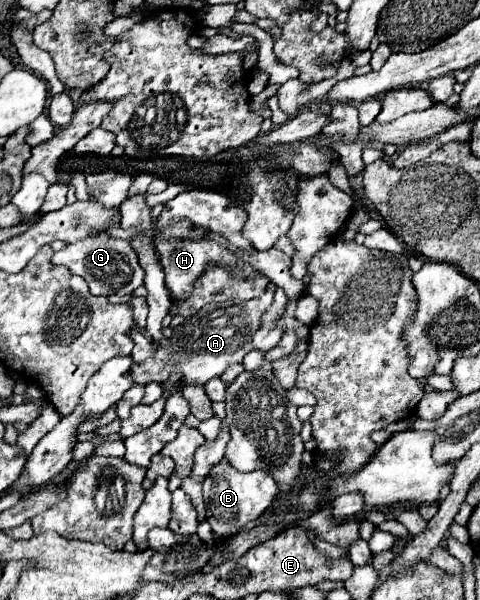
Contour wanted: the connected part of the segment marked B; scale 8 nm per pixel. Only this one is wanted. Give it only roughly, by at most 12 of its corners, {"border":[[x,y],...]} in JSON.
{"border":[[226,457],[204,479],[206,517],[232,537],[276,499],[266,471]]}

